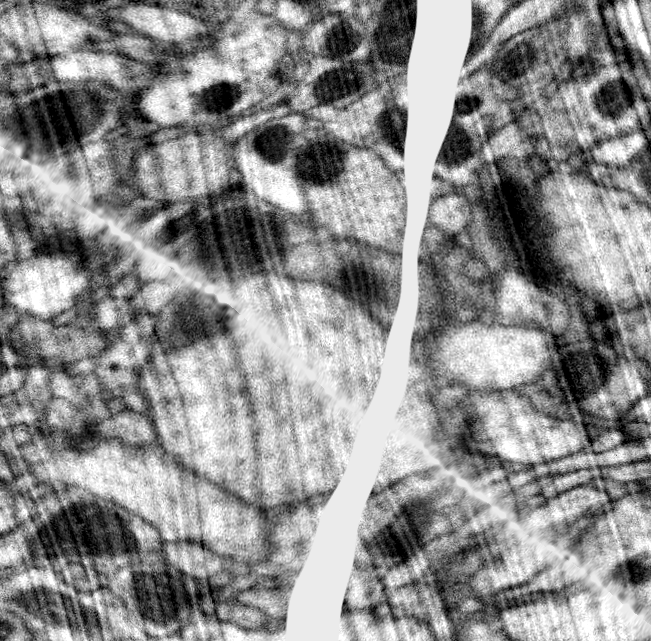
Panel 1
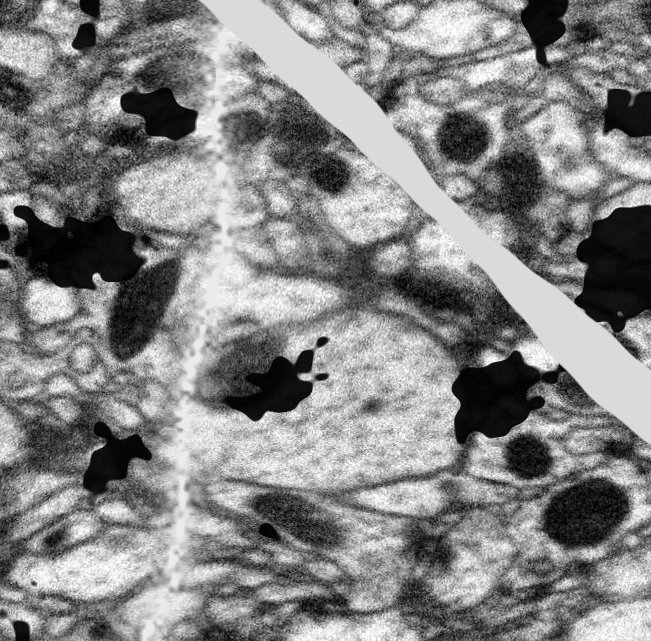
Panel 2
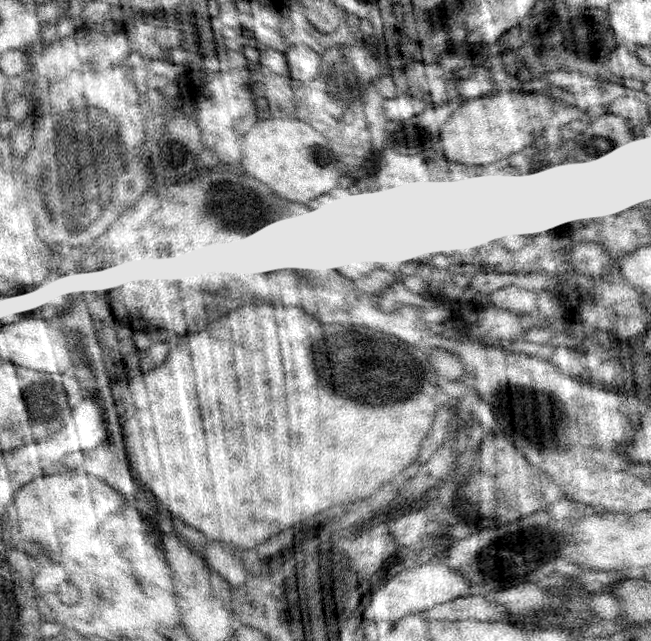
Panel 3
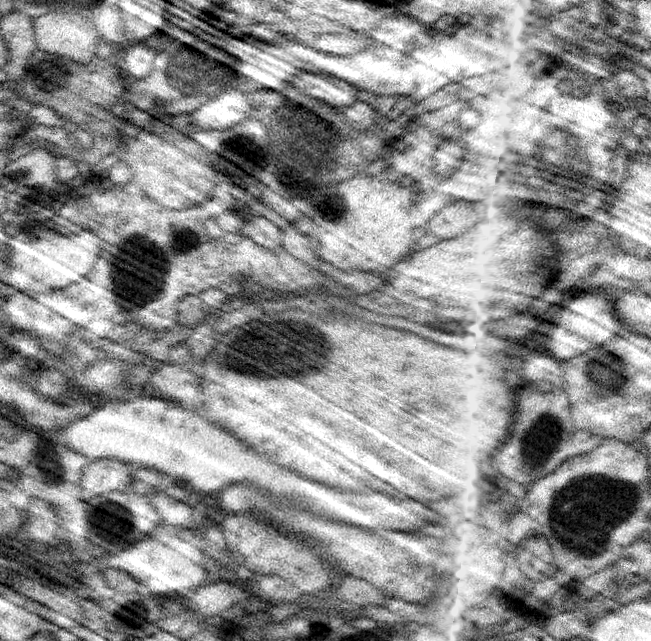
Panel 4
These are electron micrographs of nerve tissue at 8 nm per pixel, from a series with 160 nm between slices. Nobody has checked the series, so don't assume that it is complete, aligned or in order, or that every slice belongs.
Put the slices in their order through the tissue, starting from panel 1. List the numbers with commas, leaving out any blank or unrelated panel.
1, 2, 4, 3

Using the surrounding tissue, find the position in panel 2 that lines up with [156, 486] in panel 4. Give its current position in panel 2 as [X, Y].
[133, 507]

